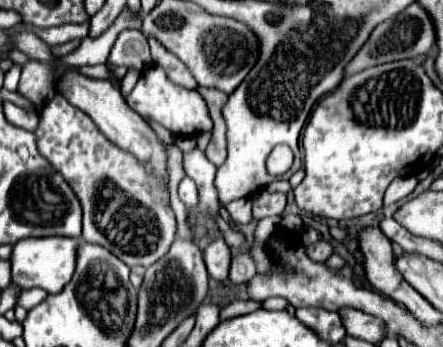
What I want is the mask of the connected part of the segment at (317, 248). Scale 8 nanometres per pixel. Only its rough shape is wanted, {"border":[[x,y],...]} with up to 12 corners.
{"border":[[321,238],[307,246],[307,254],[317,262],[333,254],[333,246]]}

